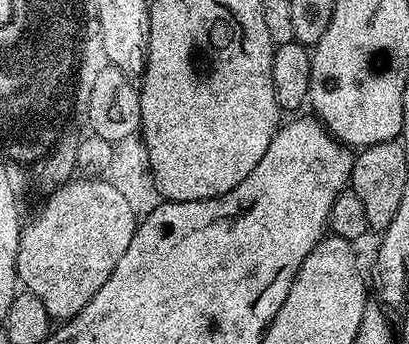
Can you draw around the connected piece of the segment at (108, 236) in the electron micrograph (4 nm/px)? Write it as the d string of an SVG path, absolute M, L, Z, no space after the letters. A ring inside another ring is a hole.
M70 179L63 185L58 185L52 190L53 193L41 205L41 210L37 213L37 218L33 222L24 226L21 235L21 246L17 252L17 279L18 282L31 295L35 295L42 301L43 307L47 307L50 318L54 322L64 323L73 320L75 315L79 315L79 311L83 311L83 307L87 307L87 303L91 303L91 299L95 299L95 295L99 291L99 287L103 287L103 283L107 283L107 279L111 279L111 271L115 271L115 263L119 263L119 259L123 259L123 251L127 251L127 247L131 247L131 239L135 235L139 224L139 218L132 213L130 204L122 196L122 192L117 191L111 182L106 179L93 179L97 181L77 181L78 179Z

